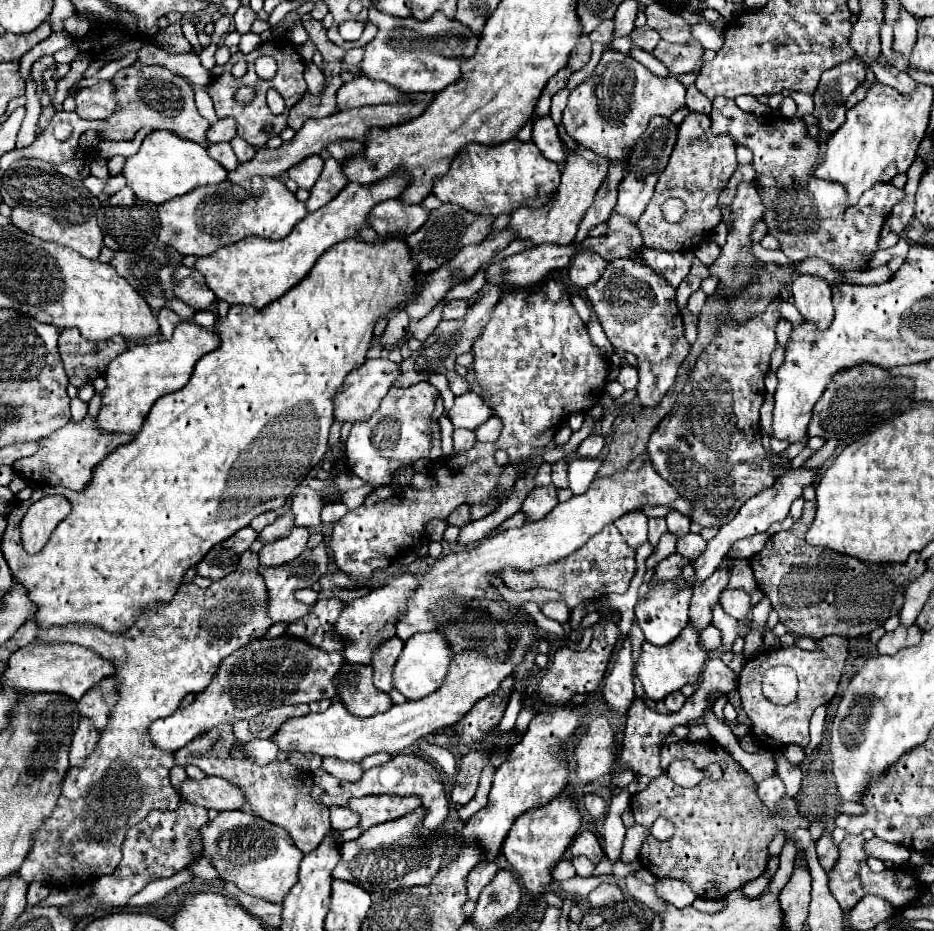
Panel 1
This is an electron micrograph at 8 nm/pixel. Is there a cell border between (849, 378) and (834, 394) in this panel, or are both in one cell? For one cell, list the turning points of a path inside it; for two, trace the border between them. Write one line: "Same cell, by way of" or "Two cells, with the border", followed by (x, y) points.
Same cell, by way of (838, 385)

